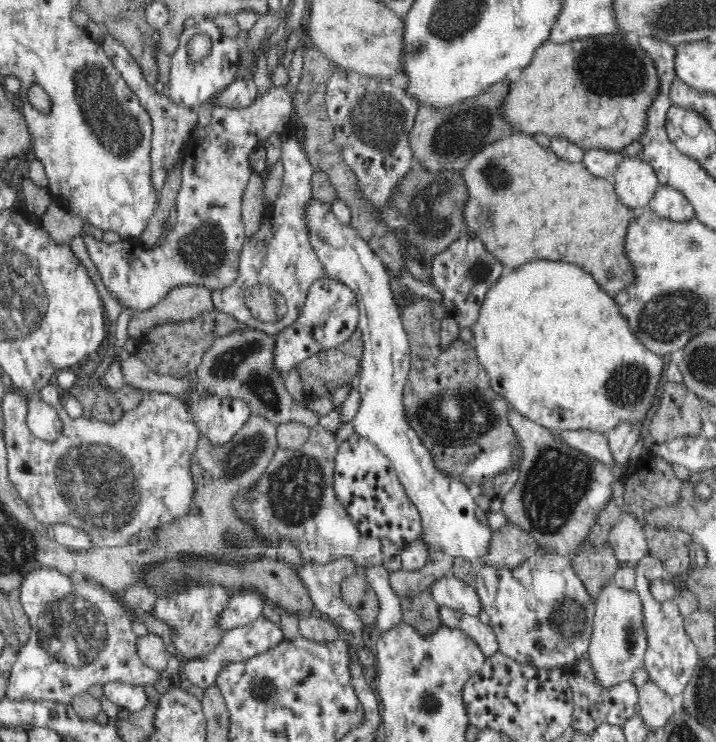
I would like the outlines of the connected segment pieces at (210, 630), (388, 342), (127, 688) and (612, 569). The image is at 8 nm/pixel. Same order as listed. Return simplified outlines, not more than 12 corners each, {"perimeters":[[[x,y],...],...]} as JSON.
{"perimeters":[[[193,586],[156,600],[181,659],[206,658],[232,593]],[[328,203],[305,208],[326,277],[354,290],[364,350],[351,424],[390,459],[431,552],[493,532],[406,421],[411,352],[388,268]],[[112,681],[103,695],[133,712],[149,702],[144,685]],[[582,542],[575,574],[594,599],[619,568],[610,542]]]}

